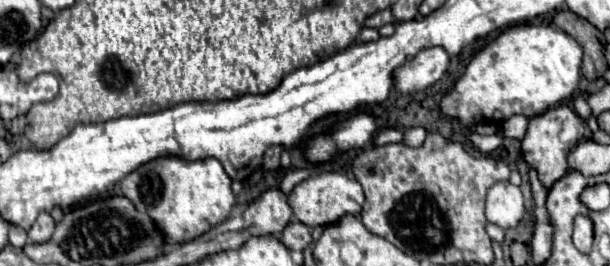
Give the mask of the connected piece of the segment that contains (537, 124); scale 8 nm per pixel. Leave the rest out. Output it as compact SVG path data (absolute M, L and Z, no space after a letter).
M556 106L556 108L546 110L544 114L530 118L528 130L526 130L524 138L520 140L522 156L524 156L526 164L536 168L540 182L546 188L550 188L556 180L560 180L560 176L564 176L564 172L568 172L566 156L568 156L570 148L576 146L582 136L584 136L584 122L578 118L578 114L568 106Z

